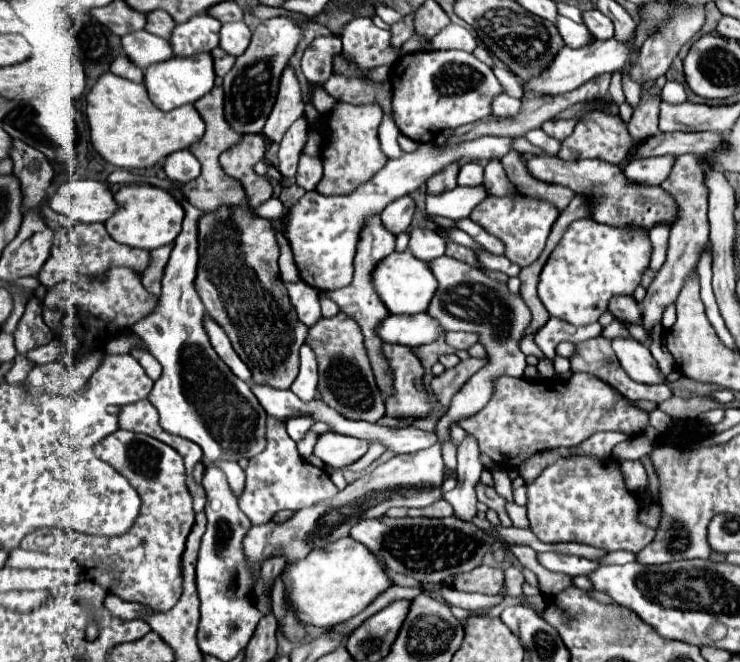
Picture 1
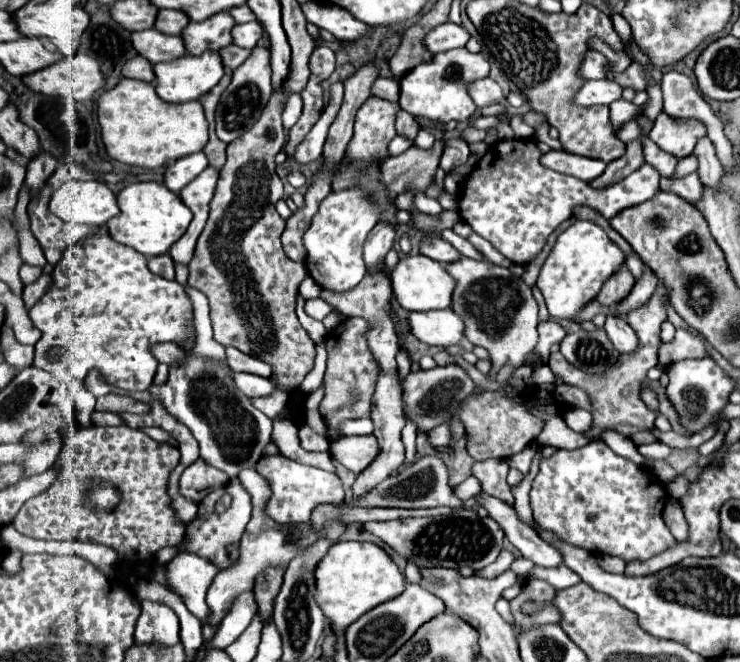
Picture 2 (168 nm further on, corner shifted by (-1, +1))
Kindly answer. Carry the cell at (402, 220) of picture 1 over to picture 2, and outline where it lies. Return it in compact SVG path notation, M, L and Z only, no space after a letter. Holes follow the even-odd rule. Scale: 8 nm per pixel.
M378 224L374 226L374 230L370 230L364 242L364 262L366 262L368 272L374 272L384 262L392 244L394 244L394 226L392 224Z

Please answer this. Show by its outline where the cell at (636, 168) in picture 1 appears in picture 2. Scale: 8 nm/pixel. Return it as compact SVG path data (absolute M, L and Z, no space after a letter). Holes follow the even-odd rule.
M534 138L498 140L488 146L486 154L478 160L470 178L466 178L458 192L460 218L468 222L476 234L490 240L500 254L514 264L528 264L536 258L548 236L572 216L576 206L590 206L610 220L624 208L638 206L658 192L660 174L648 164L614 186L592 188L588 182L542 166L540 156L542 152Z

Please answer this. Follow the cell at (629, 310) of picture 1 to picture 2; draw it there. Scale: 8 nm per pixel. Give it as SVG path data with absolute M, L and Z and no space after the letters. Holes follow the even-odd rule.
M626 262L622 264L622 270L618 270L618 274L612 274L604 284L602 290L598 292L598 302L604 306L614 306L616 302L620 302L634 286L634 276L628 270Z

